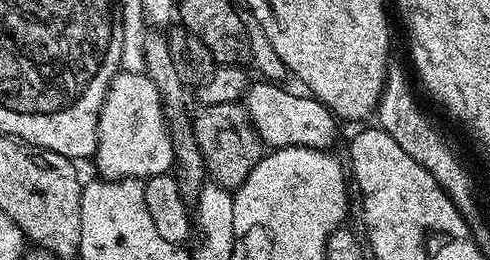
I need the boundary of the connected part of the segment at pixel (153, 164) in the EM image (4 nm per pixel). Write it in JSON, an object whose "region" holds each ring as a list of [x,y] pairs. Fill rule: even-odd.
{"region":[[[117,71],[115,77],[110,81],[108,86],[108,92],[104,97],[104,104],[100,110],[100,120],[98,121],[98,141],[96,142],[96,153],[94,156],[94,164],[100,170],[98,173],[100,179],[138,179],[141,181],[147,181],[155,177],[155,175],[166,175],[173,170],[176,162],[176,144],[172,138],[172,132],[170,130],[170,119],[166,114],[166,108],[164,102],[160,99],[158,89],[154,85],[154,81],[150,81],[147,74],[139,73],[136,71]]]}

